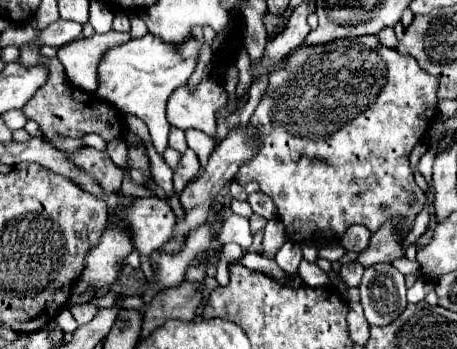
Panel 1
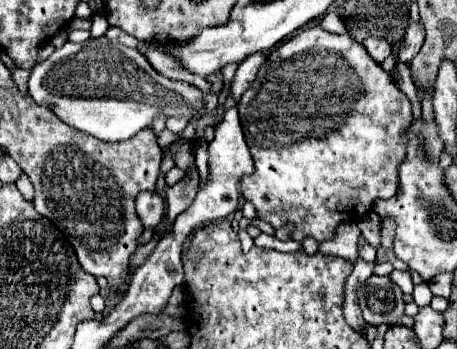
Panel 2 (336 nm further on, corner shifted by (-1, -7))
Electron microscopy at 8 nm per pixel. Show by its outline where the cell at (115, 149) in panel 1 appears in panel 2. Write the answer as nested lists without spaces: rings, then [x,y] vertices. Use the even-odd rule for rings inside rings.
[[[157,191],[139,193],[135,199],[135,205],[137,205],[139,219],[143,221],[143,227],[155,229],[161,223],[163,215],[165,215],[165,201]]]

